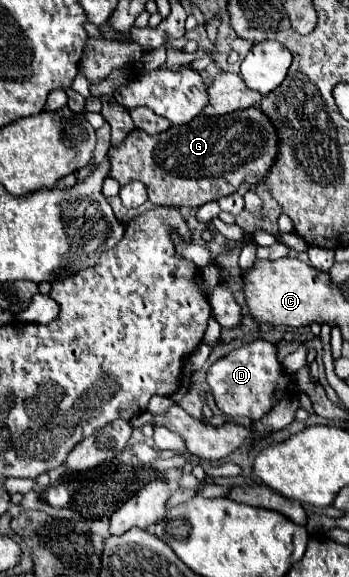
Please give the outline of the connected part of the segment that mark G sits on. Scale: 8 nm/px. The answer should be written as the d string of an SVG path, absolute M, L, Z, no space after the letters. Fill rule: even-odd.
M247 107L239 109L235 113L227 115L199 115L189 125L171 125L167 131L157 135L147 135L141 129L133 129L123 143L109 147L109 171L107 177L115 179L121 187L129 181L141 181L145 183L149 191L149 201L153 205L185 205L185 207L201 207L209 201L219 201L225 195L231 195L237 191L241 183L249 183L255 187L261 183L273 163L279 155L279 137L275 125L265 117L265 113L259 107Z

